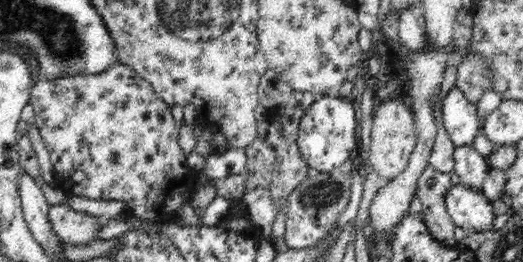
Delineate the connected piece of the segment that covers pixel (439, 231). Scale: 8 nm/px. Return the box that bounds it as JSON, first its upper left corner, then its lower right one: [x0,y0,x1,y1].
[417,166,458,246]

